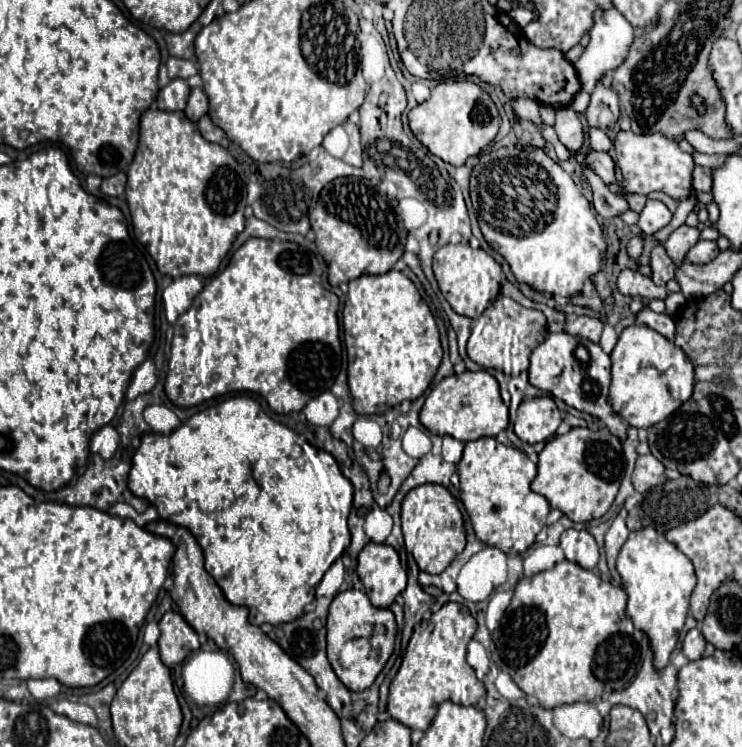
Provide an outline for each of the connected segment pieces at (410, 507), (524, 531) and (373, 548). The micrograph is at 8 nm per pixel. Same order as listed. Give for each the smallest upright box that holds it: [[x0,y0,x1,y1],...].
[[402,483,466,575],[458,437,550,555],[358,543,406,607]]

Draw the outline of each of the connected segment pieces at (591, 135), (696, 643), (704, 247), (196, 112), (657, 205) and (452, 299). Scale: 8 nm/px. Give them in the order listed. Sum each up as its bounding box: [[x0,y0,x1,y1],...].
[[588,127,614,151],[682,627,706,661],[688,239,720,263],[184,87,208,123],[638,199,672,235],[434,245,503,319]]

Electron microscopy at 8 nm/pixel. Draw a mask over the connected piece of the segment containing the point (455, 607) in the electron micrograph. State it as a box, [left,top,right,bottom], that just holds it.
[388,601,486,731]

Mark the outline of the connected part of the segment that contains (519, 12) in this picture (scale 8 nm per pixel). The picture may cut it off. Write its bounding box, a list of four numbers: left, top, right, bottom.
[508,7,536,27]

